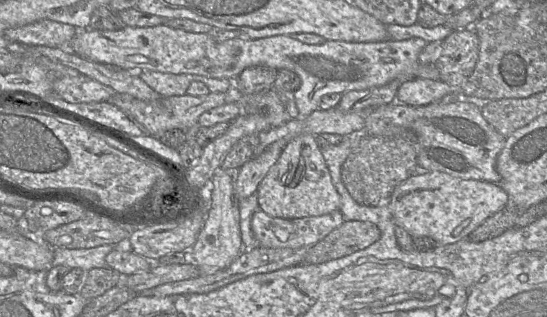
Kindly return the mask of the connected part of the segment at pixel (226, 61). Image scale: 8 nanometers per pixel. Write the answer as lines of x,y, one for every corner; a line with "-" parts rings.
157,25
154,27
124,26
119,30
113,31
76,29
76,34
70,41
69,46
75,54
83,58
136,72
138,75
143,70
150,70
172,74
196,74
235,81
243,70
249,67
263,66
277,71
287,69
296,73
300,78
300,86
294,92
293,98
297,106
298,117
306,118
319,109
321,98
326,94
344,94
352,90
381,87
392,81
402,83
416,78
439,79
439,74
434,64
423,65
418,60
419,54
426,44
423,39
414,37
408,40
387,39
379,42
361,43
326,41
320,45
310,45
304,44
289,35
277,35
254,40
238,37
218,41
209,33
192,33
167,25

